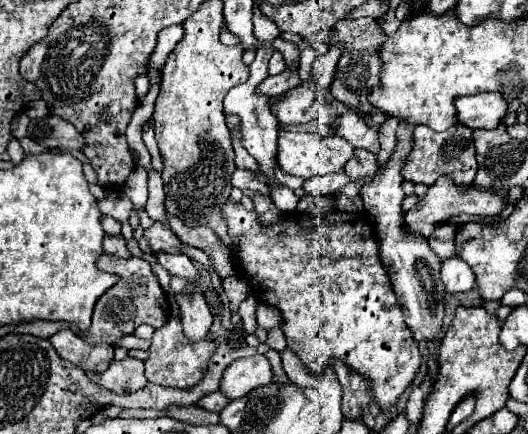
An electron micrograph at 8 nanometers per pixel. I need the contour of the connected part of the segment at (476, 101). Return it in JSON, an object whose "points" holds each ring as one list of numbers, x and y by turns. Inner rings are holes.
{"points":[[498,92,492,94,474,94,456,98,456,118,460,124,470,126,472,130,492,130,506,116,508,104]]}

